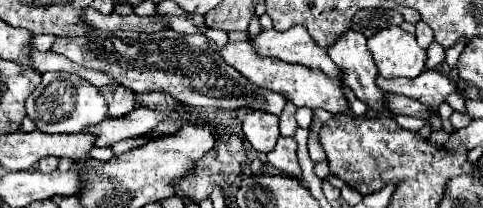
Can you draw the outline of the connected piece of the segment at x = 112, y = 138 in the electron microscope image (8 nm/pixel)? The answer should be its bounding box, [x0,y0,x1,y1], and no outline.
[82,109,178,147]

